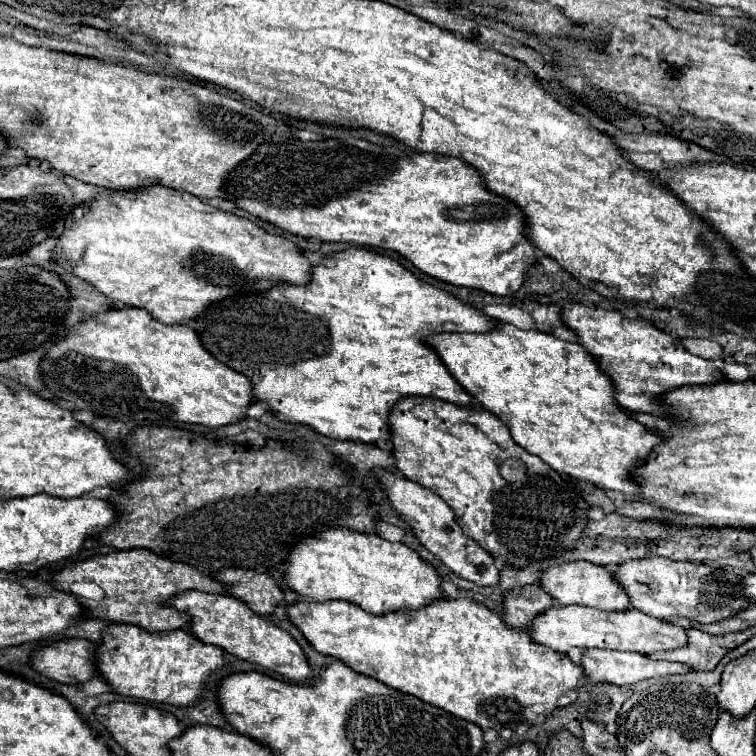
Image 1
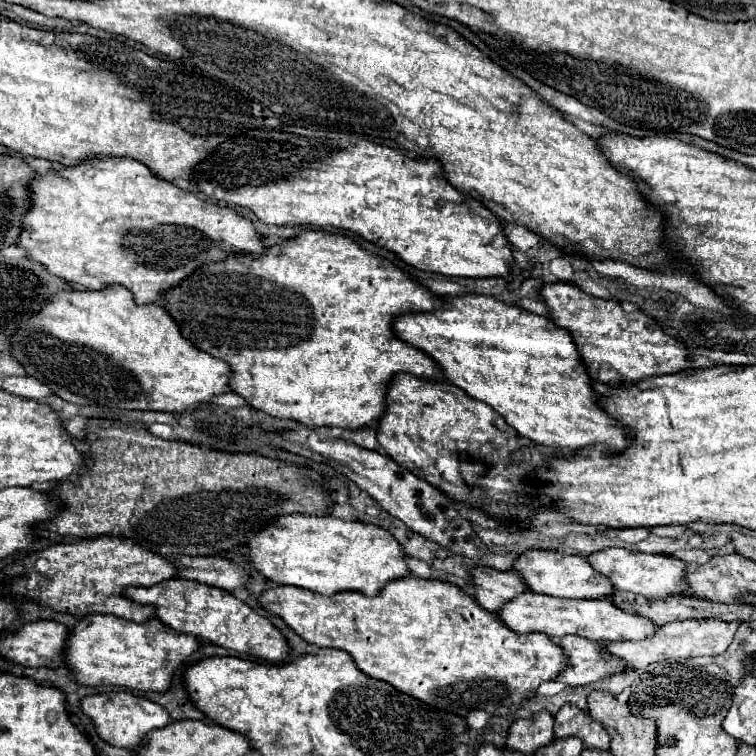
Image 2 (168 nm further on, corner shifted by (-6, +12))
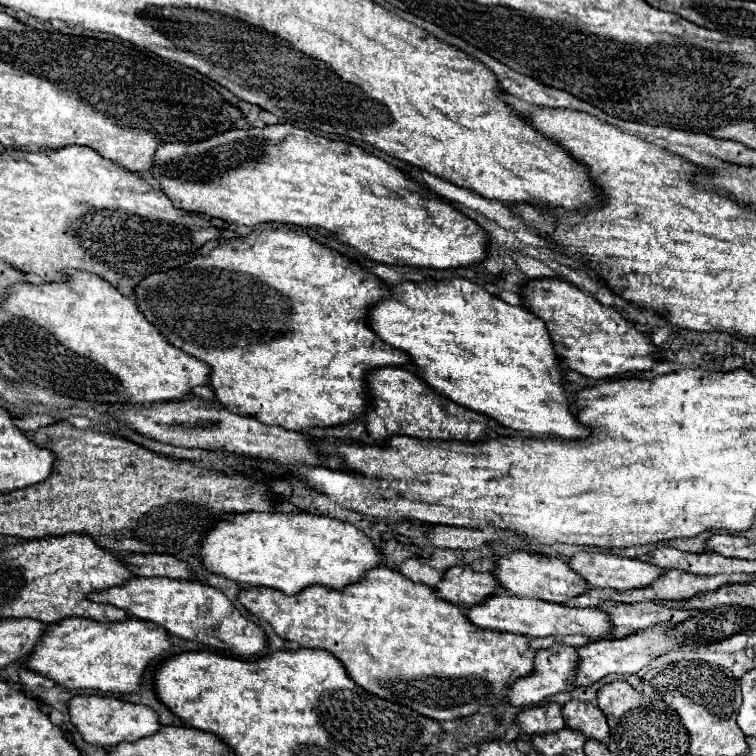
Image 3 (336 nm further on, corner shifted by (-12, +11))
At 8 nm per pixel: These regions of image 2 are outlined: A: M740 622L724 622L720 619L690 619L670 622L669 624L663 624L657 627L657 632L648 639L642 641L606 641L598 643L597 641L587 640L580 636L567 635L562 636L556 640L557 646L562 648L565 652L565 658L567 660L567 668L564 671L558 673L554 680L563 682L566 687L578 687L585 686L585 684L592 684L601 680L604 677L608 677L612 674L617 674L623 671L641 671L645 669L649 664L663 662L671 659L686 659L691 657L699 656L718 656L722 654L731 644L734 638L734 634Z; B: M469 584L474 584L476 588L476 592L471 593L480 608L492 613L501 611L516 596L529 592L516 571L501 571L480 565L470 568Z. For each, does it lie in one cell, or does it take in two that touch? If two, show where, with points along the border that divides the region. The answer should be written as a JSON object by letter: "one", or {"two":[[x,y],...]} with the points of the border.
{"A":{"two":[[601,643],[600,647],[607,654],[617,657],[624,664],[625,670]]},"B":"one"}

